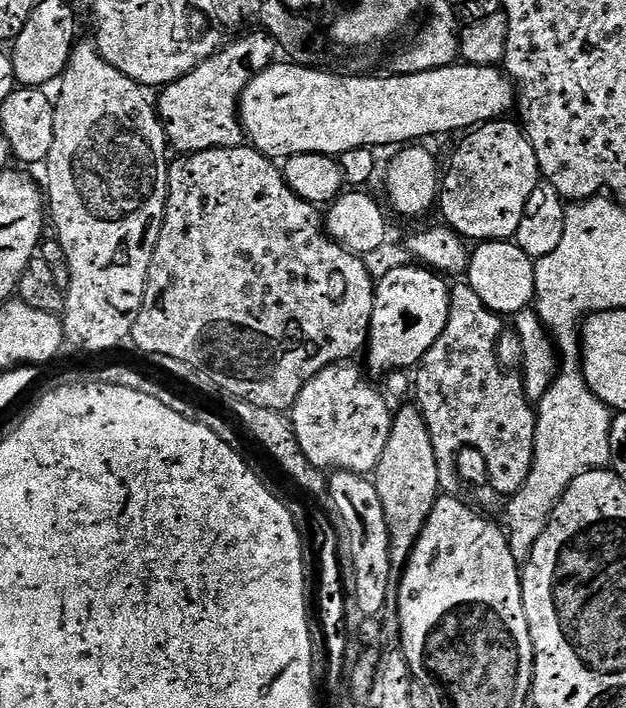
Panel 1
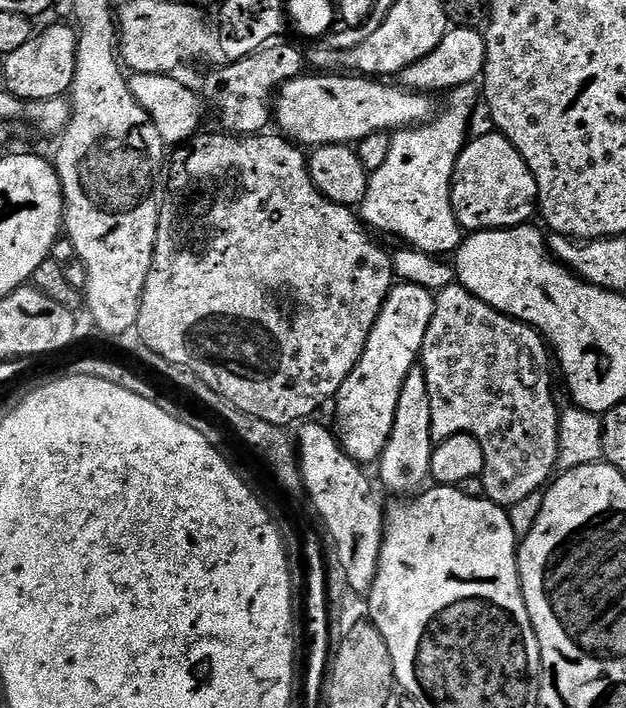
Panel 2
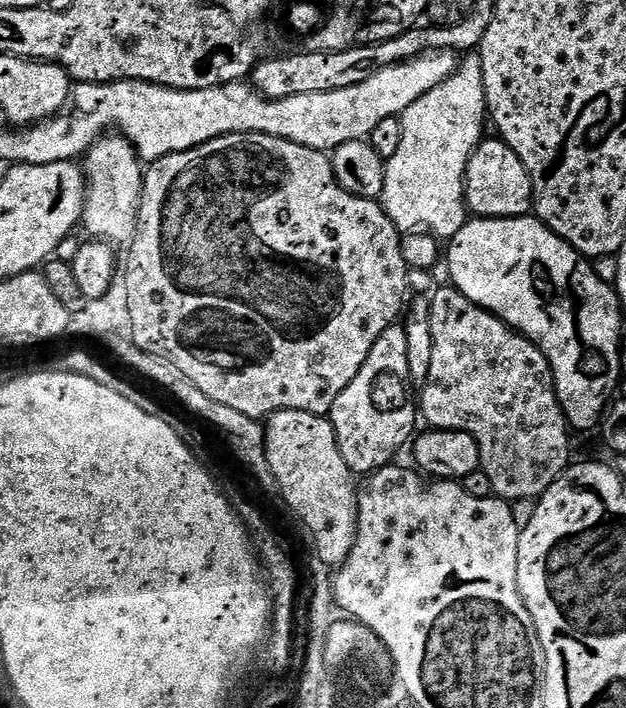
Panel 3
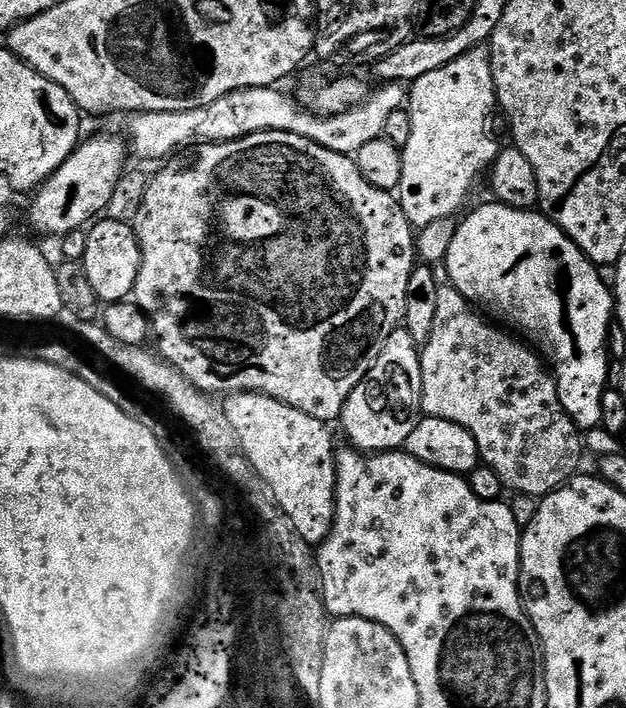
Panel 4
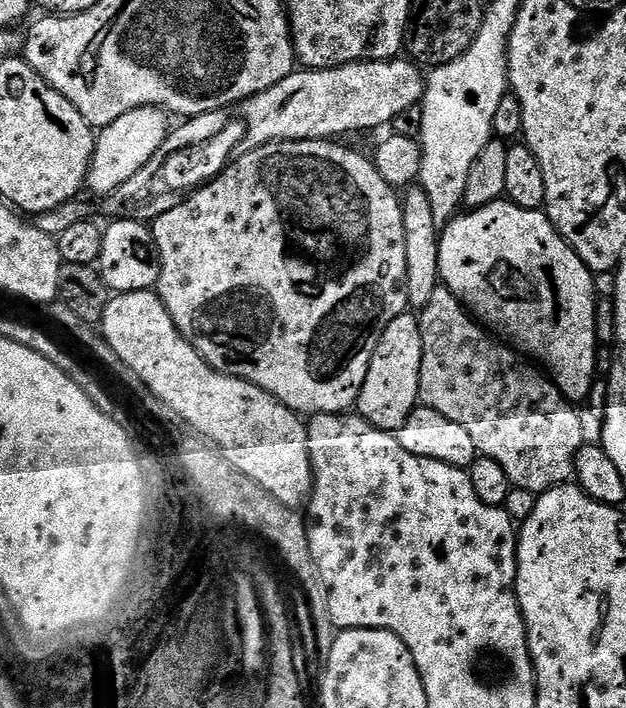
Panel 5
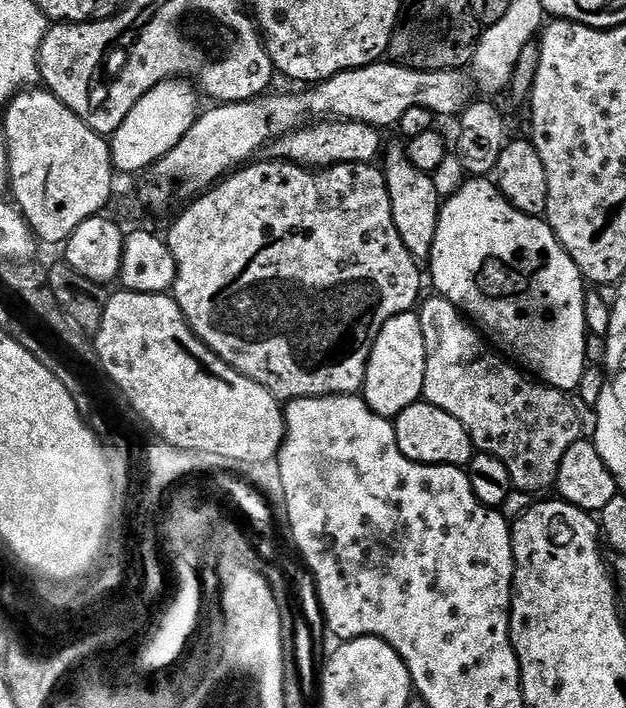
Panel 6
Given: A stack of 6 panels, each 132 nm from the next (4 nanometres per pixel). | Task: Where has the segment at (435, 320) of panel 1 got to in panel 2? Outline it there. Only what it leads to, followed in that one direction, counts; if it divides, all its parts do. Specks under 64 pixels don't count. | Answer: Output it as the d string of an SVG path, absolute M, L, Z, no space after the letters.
M400 282L393 283L391 290L388 292L386 302L382 306L382 310L374 322L374 330L370 330L370 338L362 350L362 358L358 358L358 366L354 366L354 370L346 378L346 382L342 385L342 387L340 387L339 396L335 397L334 404L337 404L337 406L340 407L340 412L344 415L344 436L342 432L344 453L361 466L369 466L368 464L375 465L380 459L382 450L386 450L386 442L390 442L390 430L394 430L394 414L398 410L398 394L402 394L402 382L406 382L406 374L410 374L410 370L417 367L420 359L420 351L422 350L422 342L426 338L426 330L430 330L430 320L434 318L435 306L436 297L433 289L430 290L428 288L423 288L420 284L400 284Z

